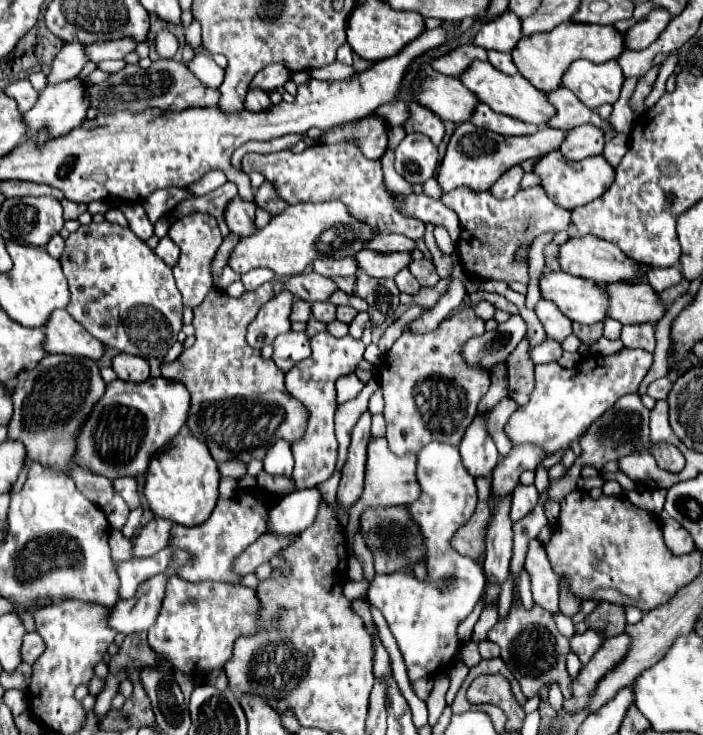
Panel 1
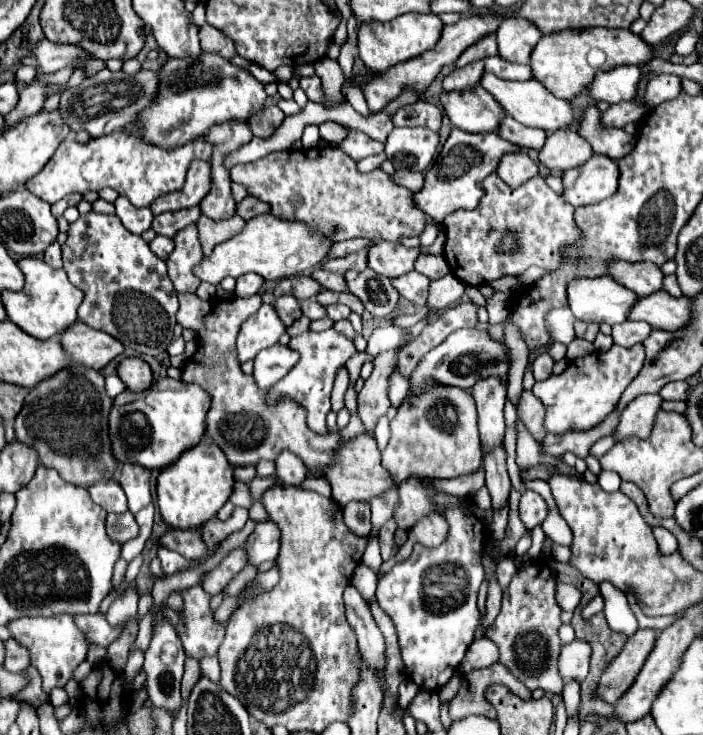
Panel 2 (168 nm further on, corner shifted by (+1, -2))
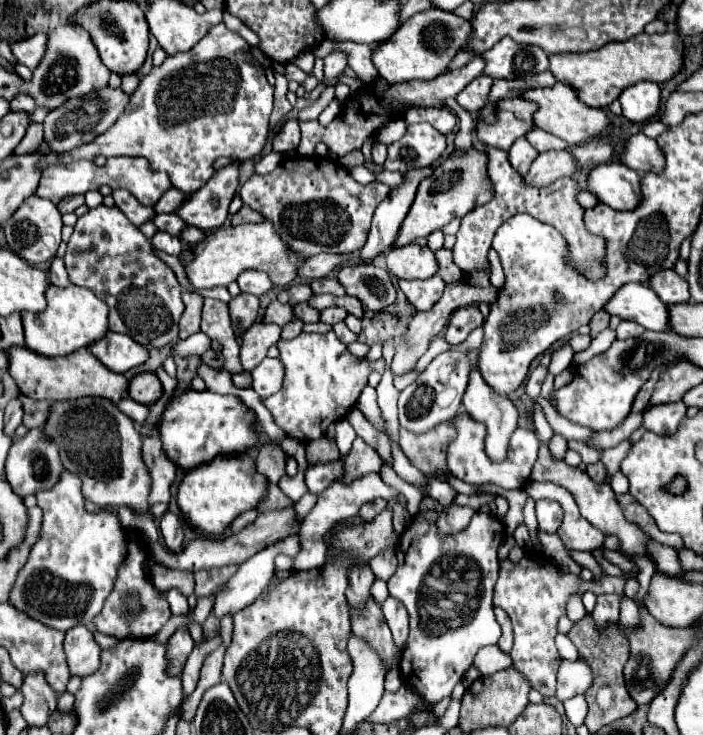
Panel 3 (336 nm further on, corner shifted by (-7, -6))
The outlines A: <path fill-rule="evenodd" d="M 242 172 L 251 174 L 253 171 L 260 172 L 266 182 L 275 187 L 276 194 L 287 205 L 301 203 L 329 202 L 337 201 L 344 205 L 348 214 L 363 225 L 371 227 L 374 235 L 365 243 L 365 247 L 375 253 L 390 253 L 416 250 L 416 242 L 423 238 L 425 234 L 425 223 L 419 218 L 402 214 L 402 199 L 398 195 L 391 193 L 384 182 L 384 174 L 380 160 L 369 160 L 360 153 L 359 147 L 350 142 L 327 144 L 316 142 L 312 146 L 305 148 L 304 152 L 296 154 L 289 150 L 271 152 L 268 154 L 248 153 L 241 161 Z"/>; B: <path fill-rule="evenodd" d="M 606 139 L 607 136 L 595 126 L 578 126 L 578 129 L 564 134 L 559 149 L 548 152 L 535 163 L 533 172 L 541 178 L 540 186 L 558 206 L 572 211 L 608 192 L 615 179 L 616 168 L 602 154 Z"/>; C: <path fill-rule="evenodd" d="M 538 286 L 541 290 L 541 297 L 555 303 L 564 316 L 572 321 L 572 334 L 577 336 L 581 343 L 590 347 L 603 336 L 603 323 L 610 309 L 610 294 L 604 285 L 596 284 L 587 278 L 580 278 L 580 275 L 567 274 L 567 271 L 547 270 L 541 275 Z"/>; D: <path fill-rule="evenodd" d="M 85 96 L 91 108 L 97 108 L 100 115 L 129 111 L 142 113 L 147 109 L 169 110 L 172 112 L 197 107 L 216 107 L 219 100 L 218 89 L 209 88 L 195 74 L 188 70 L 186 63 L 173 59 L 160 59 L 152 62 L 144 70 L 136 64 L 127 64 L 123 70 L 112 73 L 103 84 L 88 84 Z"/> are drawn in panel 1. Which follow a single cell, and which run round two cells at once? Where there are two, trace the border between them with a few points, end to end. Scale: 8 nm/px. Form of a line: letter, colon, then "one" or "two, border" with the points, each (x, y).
A: two, border (375, 234), (377, 232), (396, 232), (414, 241)
B: two, border (558, 149), (565, 158), (573, 161), (601, 153)
C: two, border (572, 322), (578, 321), (583, 324), (602, 323)
D: one

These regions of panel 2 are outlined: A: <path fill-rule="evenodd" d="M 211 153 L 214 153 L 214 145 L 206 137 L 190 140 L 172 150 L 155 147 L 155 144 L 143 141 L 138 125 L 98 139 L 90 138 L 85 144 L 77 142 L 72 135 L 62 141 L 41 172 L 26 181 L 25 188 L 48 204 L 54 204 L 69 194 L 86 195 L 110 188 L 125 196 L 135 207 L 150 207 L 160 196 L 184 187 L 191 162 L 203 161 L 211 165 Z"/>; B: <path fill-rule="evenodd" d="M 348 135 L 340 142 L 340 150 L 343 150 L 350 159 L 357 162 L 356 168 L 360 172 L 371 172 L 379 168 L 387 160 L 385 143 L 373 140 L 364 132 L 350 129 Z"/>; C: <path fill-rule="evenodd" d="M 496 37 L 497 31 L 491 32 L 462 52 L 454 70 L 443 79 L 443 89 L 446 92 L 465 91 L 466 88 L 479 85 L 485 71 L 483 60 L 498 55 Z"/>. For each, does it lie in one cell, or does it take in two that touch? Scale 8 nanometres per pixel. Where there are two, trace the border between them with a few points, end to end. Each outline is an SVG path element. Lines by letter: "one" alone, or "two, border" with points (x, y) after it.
A: one
B: two, border (384, 151), (382, 150), (376, 154), (363, 157), (357, 162)
C: two, border (482, 61), (476, 59), (464, 66), (455, 67)

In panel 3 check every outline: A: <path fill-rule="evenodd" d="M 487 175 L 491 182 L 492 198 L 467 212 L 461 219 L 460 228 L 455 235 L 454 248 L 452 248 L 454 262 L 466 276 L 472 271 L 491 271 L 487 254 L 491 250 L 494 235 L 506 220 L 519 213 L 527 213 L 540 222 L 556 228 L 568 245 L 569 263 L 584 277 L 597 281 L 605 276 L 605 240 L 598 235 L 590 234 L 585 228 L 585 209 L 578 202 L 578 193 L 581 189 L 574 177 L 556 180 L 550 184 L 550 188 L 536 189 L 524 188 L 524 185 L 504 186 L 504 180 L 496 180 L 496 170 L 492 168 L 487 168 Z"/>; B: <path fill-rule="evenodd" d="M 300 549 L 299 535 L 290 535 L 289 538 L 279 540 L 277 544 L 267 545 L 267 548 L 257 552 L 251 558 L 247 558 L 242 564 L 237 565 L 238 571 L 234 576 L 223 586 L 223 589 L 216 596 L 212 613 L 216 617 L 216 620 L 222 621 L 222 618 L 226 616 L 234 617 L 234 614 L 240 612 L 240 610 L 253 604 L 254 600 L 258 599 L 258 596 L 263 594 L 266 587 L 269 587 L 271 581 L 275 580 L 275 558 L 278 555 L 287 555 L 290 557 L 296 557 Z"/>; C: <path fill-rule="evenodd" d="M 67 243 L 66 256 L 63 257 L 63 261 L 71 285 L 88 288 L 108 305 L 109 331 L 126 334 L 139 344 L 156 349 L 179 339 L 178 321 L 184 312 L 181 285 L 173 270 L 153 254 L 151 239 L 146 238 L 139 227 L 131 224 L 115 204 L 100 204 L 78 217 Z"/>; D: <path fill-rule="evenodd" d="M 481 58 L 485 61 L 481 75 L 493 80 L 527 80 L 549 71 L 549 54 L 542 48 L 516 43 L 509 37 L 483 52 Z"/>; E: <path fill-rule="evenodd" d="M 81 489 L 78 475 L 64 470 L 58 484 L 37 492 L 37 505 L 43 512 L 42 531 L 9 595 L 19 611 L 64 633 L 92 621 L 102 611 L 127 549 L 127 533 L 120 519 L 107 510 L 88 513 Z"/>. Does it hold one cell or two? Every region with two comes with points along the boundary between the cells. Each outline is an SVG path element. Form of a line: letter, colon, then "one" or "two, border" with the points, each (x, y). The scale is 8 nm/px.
A: one
B: one
C: one
D: one
E: one

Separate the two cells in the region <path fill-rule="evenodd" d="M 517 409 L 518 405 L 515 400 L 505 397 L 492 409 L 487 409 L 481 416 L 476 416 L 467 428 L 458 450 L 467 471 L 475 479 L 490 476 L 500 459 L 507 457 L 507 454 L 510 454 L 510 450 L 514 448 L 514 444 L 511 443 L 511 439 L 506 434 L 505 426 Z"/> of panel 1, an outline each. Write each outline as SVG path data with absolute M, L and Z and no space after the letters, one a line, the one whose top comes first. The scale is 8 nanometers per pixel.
M505 397L488 412L488 432L495 441L501 458L507 457L510 450L514 448L514 444L511 443L511 439L506 434L505 426L517 409L518 405L515 400Z
M487 409L481 416L476 416L458 447L463 464L475 479L490 476L501 459L495 441L488 432L489 411Z

